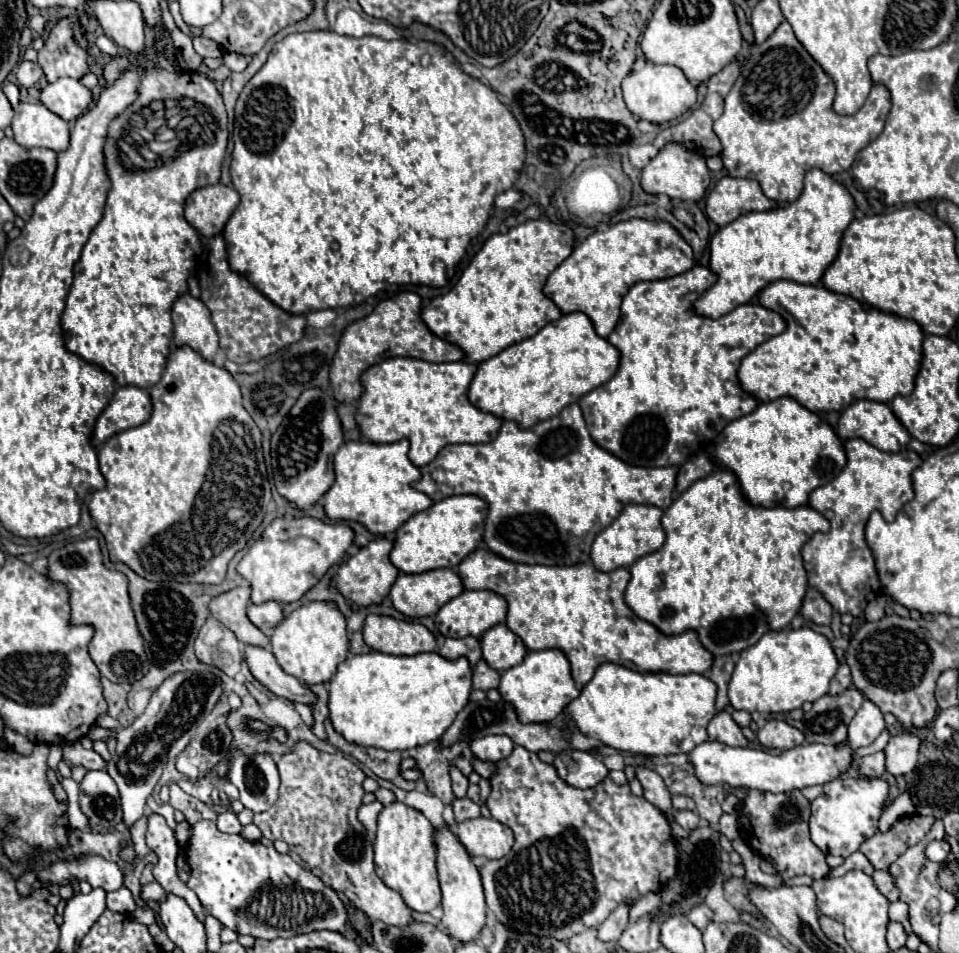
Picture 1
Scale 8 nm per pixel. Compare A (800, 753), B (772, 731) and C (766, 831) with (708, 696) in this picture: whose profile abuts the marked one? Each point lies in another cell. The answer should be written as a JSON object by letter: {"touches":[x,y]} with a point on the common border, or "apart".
{"A":{"touches":[697,745]},"B":"apart","C":"apart"}

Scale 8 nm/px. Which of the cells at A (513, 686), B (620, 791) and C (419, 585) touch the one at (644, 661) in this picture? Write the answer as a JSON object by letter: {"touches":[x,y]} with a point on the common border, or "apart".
{"A":{"touches":[566,659]},"B":"apart","C":{"touches":[461,578]}}

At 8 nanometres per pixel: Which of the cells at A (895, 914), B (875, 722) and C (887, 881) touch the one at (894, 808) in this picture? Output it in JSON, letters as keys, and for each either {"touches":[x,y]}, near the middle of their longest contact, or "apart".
{"A":"apart","B":"apart","C":"apart"}

